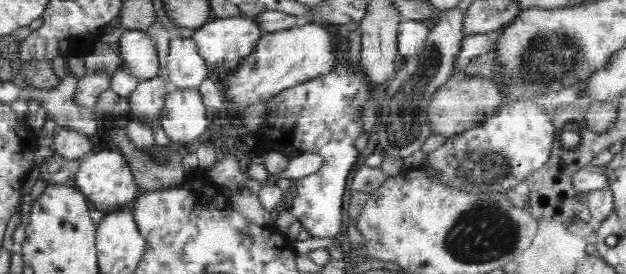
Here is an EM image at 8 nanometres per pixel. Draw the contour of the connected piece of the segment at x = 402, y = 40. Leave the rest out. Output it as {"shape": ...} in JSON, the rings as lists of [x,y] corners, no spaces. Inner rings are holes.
{"shape":[[[403,18],[398,29],[398,53],[408,58],[421,55],[431,30],[431,23]]]}

